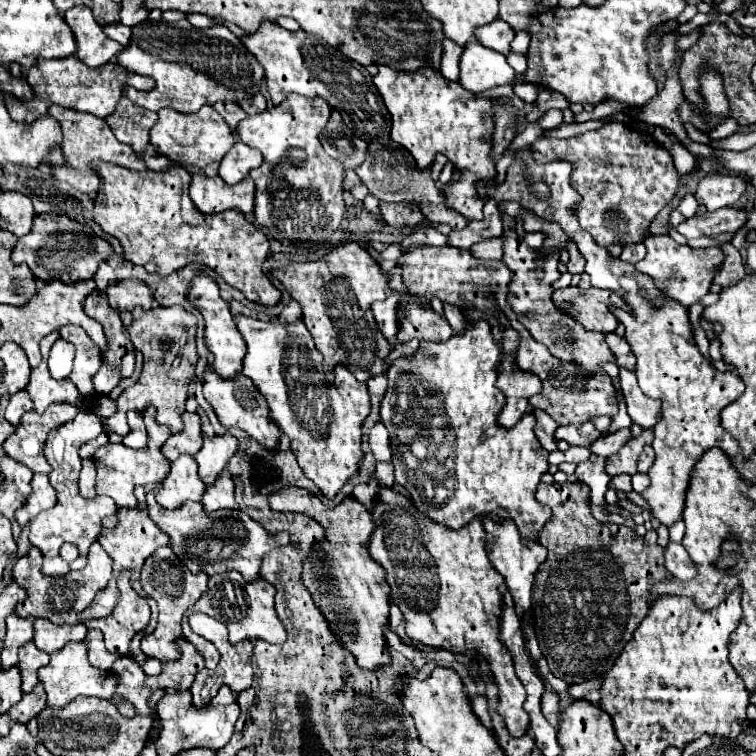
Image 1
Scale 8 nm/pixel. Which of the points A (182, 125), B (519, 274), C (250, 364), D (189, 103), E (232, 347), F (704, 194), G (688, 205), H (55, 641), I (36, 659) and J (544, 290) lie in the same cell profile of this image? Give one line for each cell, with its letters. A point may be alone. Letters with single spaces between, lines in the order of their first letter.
A
B J
C
D
E
F
G
H
I

